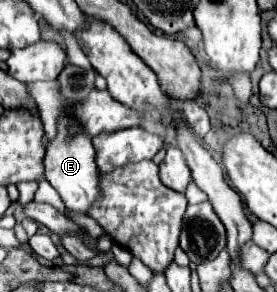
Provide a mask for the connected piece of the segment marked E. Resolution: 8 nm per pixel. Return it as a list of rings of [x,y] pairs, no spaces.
[[[65,136],[51,140],[45,154],[45,178],[59,192],[69,212],[87,216],[95,200],[101,196],[99,168],[95,164],[95,148],[89,136],[77,136],[77,140],[69,140],[69,144],[65,144]]]

